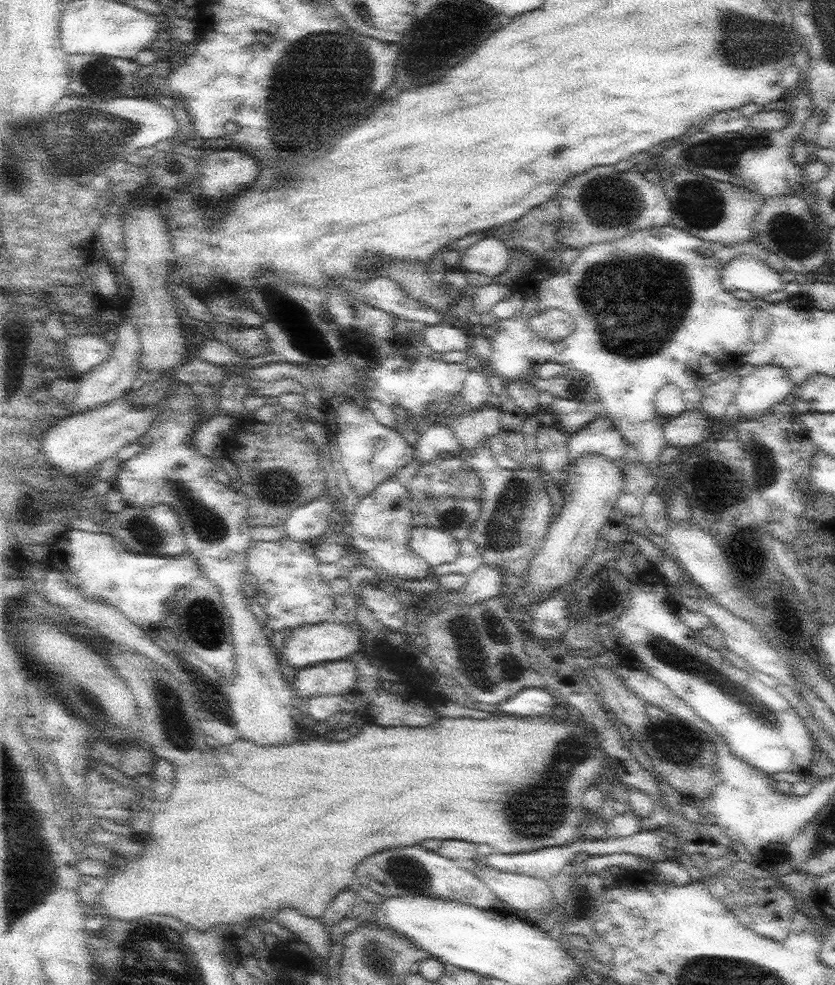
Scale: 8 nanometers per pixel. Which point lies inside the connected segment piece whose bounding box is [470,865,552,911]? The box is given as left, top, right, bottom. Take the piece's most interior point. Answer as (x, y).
(521, 892)

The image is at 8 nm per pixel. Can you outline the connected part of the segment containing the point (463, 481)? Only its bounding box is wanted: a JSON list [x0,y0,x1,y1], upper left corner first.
[409,454,483,541]

